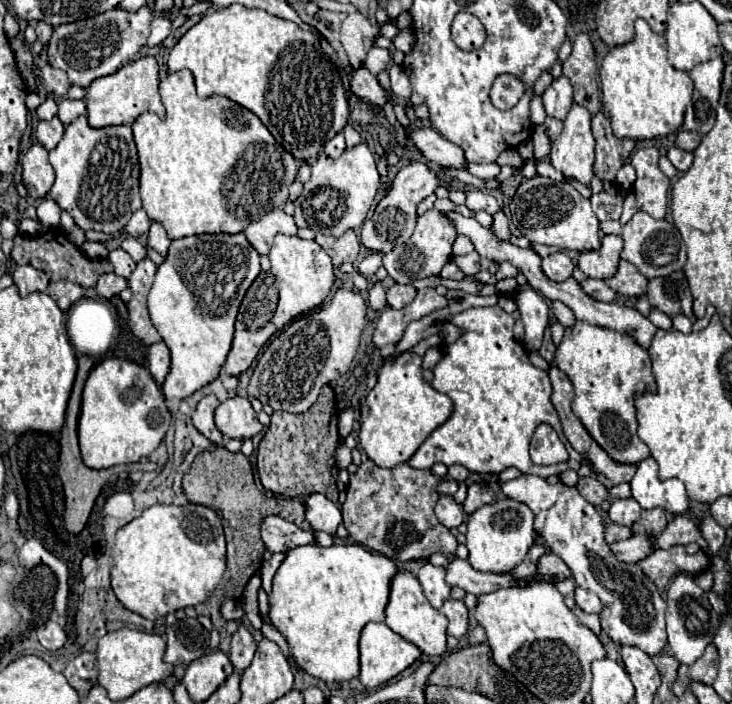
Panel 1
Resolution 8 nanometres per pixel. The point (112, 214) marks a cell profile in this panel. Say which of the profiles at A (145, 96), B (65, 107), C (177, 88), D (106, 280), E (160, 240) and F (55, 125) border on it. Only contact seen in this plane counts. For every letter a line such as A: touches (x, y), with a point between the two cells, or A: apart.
A: touches (105, 126)
B: touches (75, 119)
C: touches (138, 164)
D: apart
E: apart
F: touches (59, 140)

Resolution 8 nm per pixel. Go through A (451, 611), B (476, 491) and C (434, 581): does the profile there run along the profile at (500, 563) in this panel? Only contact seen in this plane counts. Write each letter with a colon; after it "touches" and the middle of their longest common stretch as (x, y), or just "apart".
A: apart
B: touches (481, 506)
C: apart

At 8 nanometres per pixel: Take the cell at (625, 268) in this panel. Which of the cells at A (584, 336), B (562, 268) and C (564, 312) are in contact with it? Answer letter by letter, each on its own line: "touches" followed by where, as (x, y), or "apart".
A: apart
B: apart
C: apart

